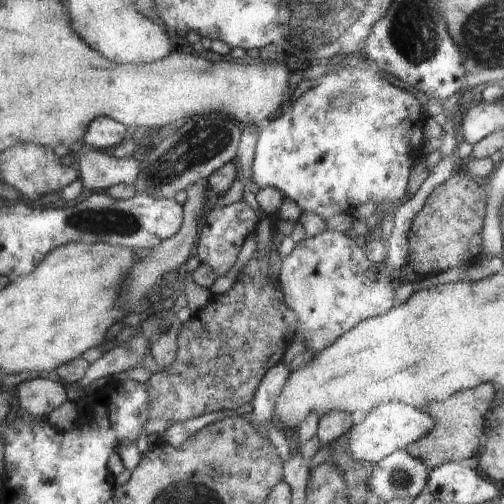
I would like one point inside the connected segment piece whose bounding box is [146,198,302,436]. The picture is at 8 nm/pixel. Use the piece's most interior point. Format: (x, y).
(225, 349)

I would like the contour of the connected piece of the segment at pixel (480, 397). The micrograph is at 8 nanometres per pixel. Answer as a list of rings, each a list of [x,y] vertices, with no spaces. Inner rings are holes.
[[[480,384],[480,388],[456,392],[456,396],[452,396],[452,400],[448,402],[436,403],[436,406],[427,410],[435,418],[435,427],[426,437],[412,443],[410,448],[420,448],[421,458],[430,458],[430,464],[426,464],[429,468],[438,464],[443,465],[444,462],[457,463],[464,458],[480,456],[485,449],[488,436],[488,416],[492,416],[492,412],[496,410],[496,392],[500,392],[496,384]],[[446,404],[452,406],[450,412],[446,410]],[[424,452],[428,452],[430,456],[424,456]]]

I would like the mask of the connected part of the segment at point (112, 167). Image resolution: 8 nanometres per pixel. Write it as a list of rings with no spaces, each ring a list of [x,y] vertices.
[[[86,141],[75,149],[82,183],[94,192],[107,191],[118,185],[136,185],[142,170],[138,160],[117,158],[110,152],[93,147]]]

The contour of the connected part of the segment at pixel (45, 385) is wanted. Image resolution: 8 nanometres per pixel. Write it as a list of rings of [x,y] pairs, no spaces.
[[[54,377],[33,378],[17,390],[22,410],[32,417],[49,417],[56,408],[69,400],[67,385]]]

